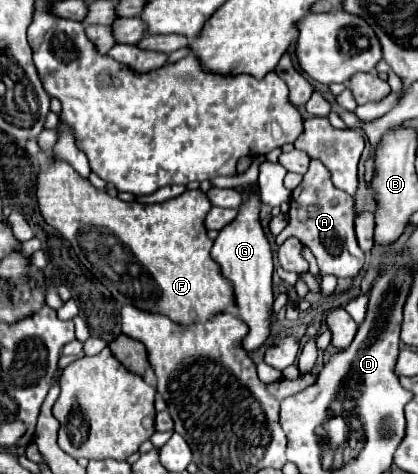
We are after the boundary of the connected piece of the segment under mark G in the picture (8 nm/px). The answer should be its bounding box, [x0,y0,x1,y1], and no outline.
[212,190,274,352]

